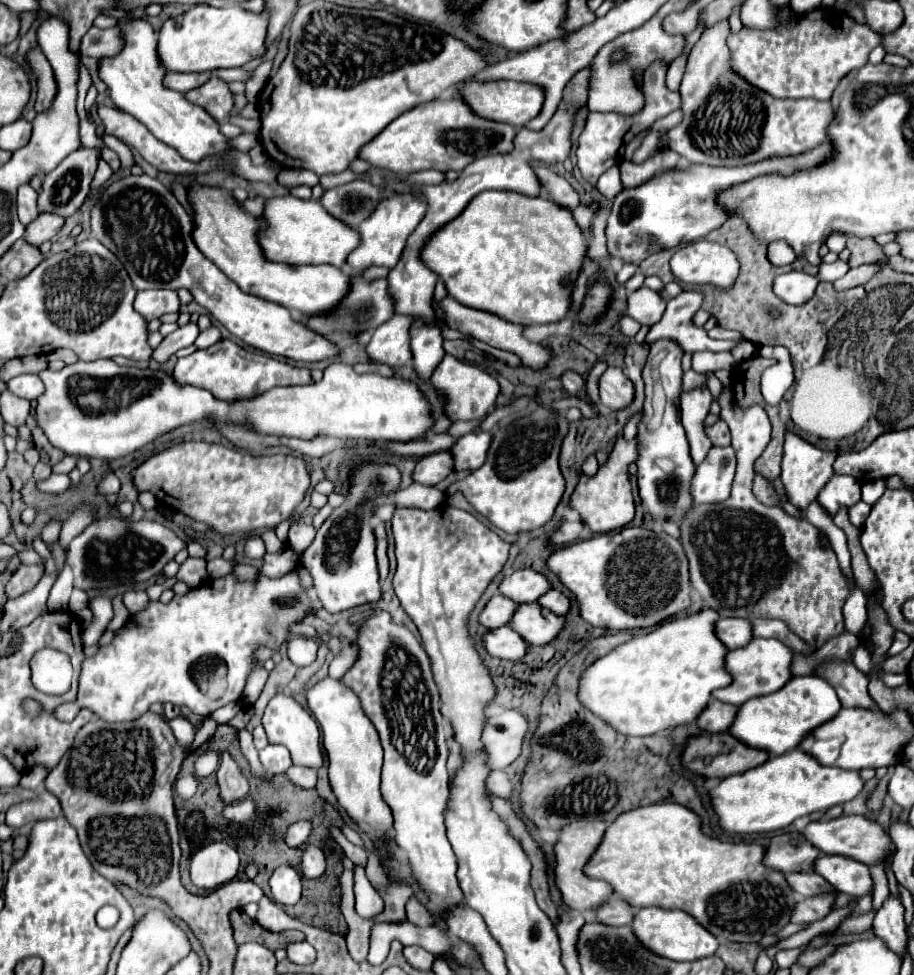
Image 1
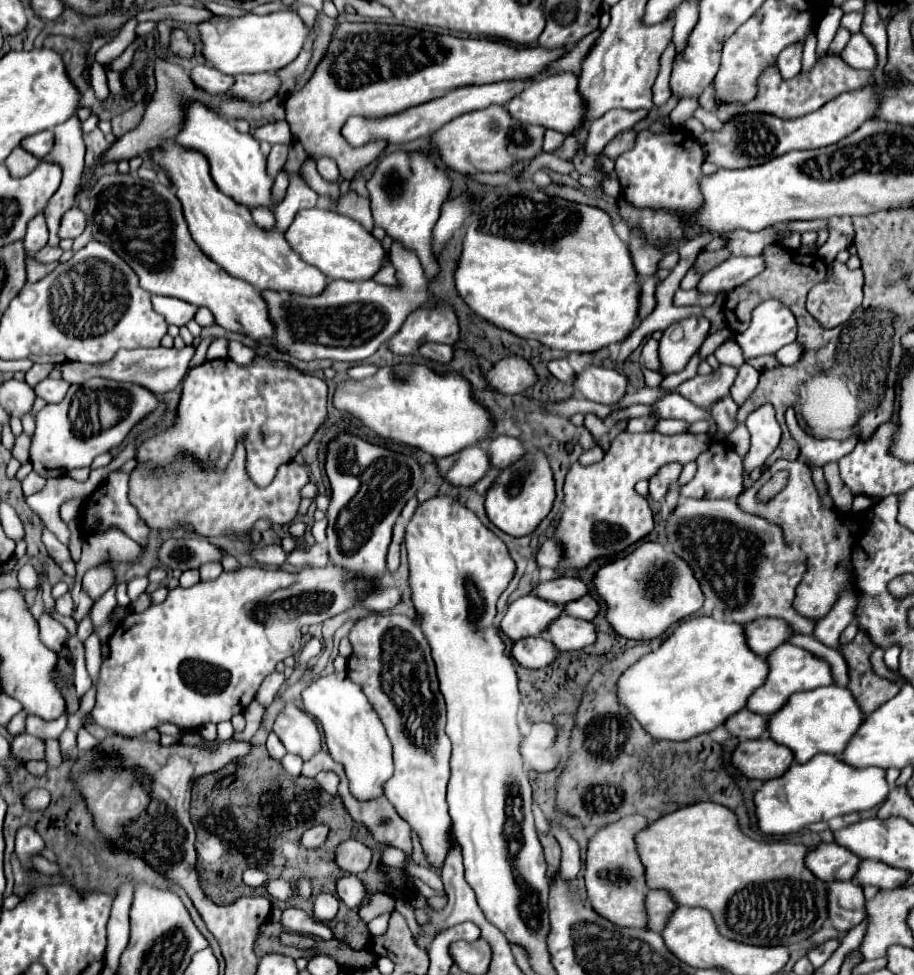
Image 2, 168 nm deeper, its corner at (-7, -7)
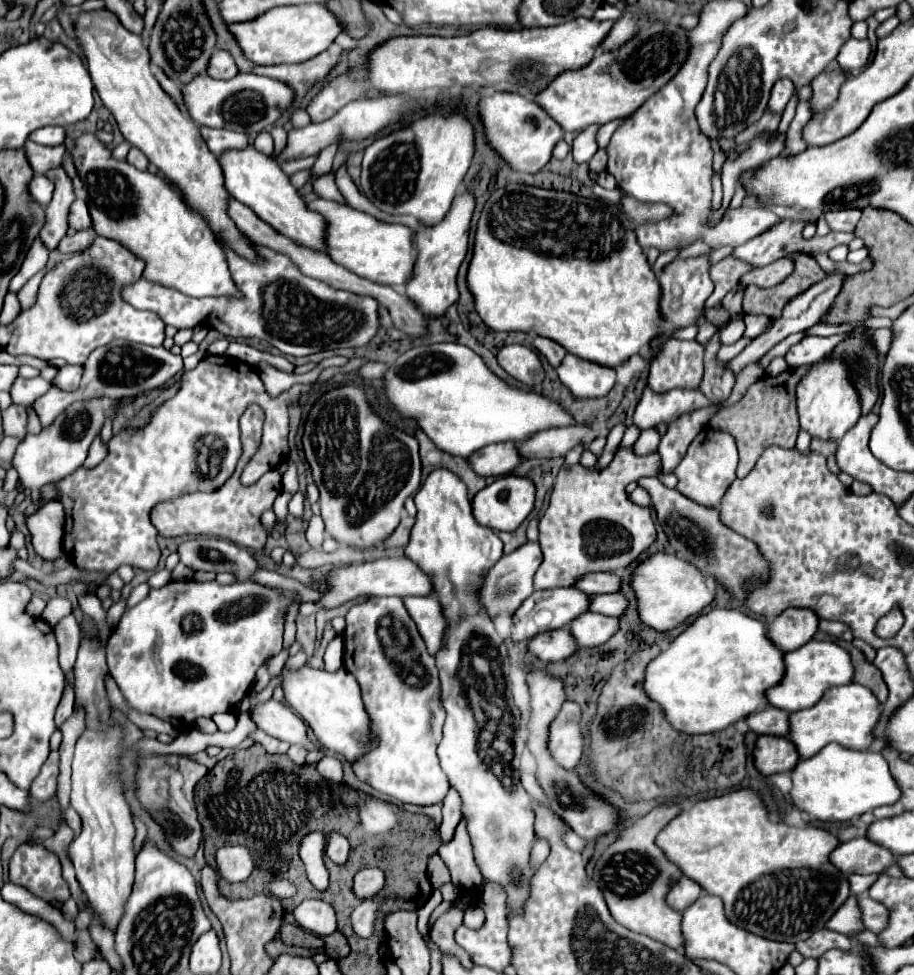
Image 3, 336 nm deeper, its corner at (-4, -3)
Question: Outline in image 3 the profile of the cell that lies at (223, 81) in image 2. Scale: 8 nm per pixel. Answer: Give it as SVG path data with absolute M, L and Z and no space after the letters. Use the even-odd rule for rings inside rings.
M214 51L214 55L208 61L206 73L212 79L232 79L238 75L238 69L226 51Z

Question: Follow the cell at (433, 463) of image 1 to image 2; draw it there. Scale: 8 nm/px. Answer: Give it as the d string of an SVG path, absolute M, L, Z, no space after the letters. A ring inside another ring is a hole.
M487 443L475 445L469 449L463 449L455 455L437 459L441 475L453 483L453 485L475 485L481 477L487 475L491 463L489 463L489 453L487 453Z

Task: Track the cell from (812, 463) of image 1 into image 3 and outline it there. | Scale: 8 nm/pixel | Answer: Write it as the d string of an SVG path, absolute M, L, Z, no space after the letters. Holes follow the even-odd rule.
M822 359L796 387L800 429L822 441L840 441L860 419L858 393L848 379L848 369L840 359Z

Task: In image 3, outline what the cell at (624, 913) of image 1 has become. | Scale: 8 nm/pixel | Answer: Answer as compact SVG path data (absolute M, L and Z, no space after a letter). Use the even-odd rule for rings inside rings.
M680 877L680 881L676 881L668 891L666 903L676 911L684 911L692 901L698 899L700 893L702 893L700 885L696 885L694 881L688 881L688 877Z

